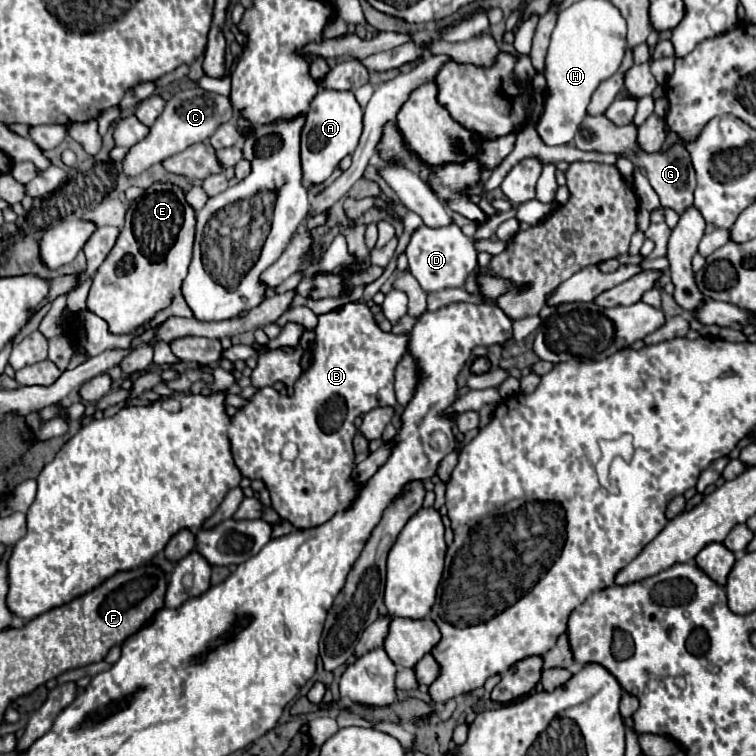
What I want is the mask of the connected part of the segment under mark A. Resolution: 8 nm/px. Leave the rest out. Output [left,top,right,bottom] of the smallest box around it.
[302,88,362,184]

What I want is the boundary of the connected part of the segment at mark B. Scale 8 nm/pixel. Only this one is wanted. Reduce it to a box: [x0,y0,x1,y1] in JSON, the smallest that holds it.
[230,302,410,530]

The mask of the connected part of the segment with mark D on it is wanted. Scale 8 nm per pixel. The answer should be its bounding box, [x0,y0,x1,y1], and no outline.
[406,224,485,304]

